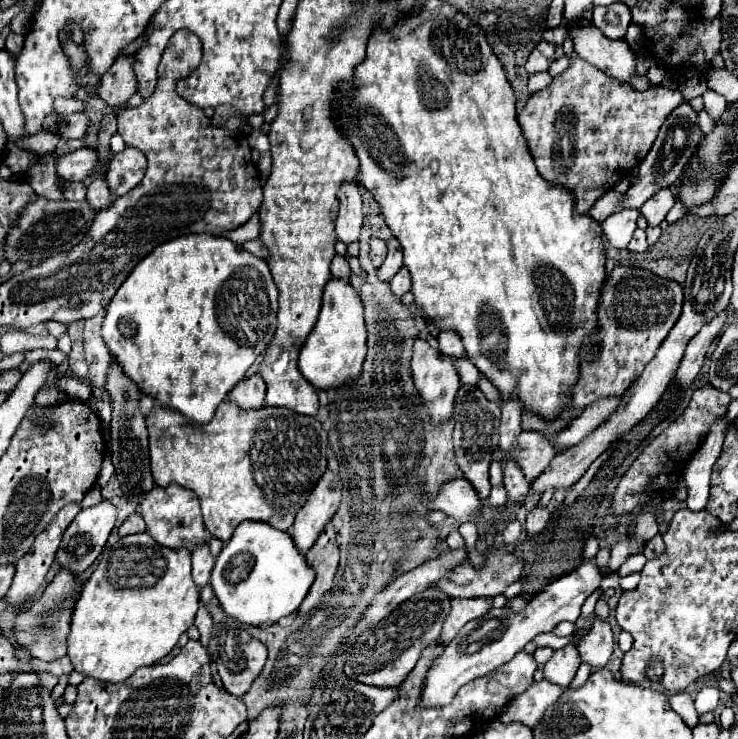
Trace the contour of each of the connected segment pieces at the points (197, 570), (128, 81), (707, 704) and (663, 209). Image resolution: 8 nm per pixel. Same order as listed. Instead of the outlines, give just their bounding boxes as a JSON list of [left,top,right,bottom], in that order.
[[192,540,214,588],[98,56,136,106],[696,686,718,714],[640,188,674,226]]

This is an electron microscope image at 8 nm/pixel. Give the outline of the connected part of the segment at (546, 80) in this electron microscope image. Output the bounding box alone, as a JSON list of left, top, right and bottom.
[528,72,552,94]

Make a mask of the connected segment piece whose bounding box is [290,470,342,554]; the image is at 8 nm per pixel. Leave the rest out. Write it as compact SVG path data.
M326 470L322 478L316 482L302 510L296 514L296 520L290 528L290 534L294 536L294 542L302 554L310 550L310 546L322 532L324 524L330 522L330 518L334 516L340 504L340 496L342 496L340 476L334 476L332 470Z

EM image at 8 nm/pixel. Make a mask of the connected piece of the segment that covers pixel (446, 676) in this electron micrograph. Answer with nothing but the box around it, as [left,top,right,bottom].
[422,562,604,706]

